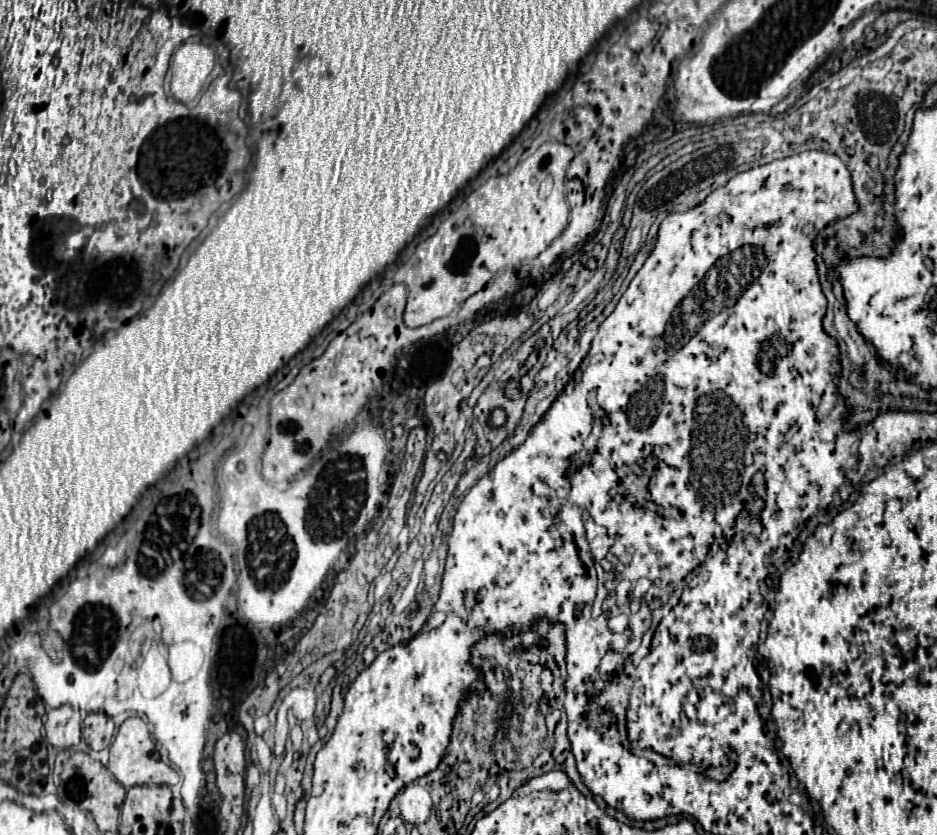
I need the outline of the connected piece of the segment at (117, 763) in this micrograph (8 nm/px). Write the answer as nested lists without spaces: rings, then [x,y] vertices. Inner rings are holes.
[[[139,716],[127,718],[111,744],[109,770],[113,776],[129,790],[131,786],[149,784],[151,768],[157,762],[159,754],[155,742],[147,730],[147,724]]]

